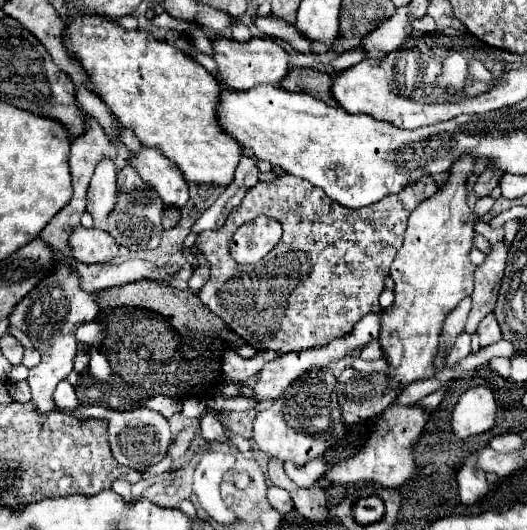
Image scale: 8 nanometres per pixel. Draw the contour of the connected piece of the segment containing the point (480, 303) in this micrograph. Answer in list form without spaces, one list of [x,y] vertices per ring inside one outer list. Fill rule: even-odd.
[[[494,244],[486,262],[476,268],[474,292],[472,292],[472,310],[470,310],[470,316],[466,322],[468,334],[474,334],[480,320],[496,308],[498,290],[500,290],[500,284],[504,278],[506,256],[508,256],[508,246],[506,244]]]

